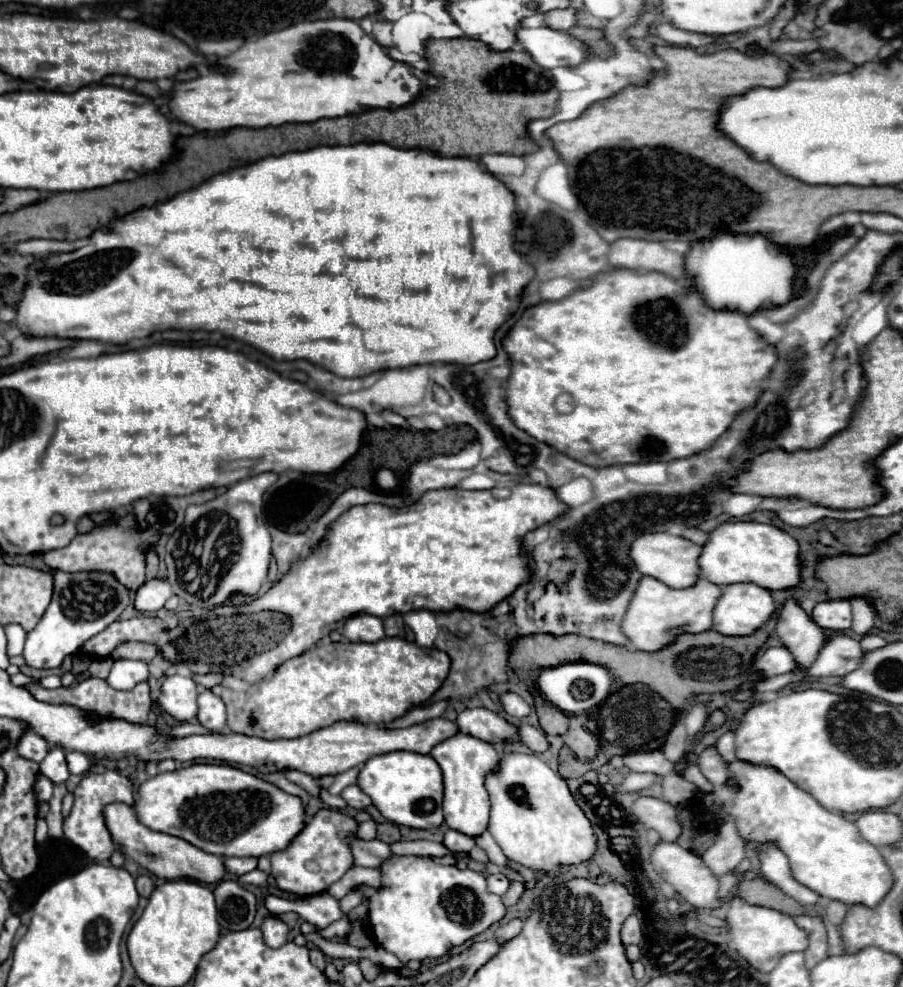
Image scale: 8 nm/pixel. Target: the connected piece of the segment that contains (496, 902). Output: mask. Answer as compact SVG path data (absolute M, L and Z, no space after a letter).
M389 856L379 868L381 884L377 888L363 884L363 898L369 902L369 924L375 942L387 952L395 954L401 962L441 958L453 946L481 934L493 922L505 916L505 906L497 894L487 892L487 882L473 870L459 870L457 866L441 866L429 856Z

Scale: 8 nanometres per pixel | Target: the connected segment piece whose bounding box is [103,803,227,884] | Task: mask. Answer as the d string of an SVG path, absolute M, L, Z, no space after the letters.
M107 804L103 816L105 816L105 826L109 828L109 834L113 836L113 844L119 846L119 852L123 852L127 860L133 860L141 868L145 868L151 876L165 878L165 880L179 880L179 878L193 876L193 880L197 880L197 882L215 884L215 882L221 882L227 874L221 856L207 854L181 838L167 836L167 834L145 828L143 824L137 822L133 809L126 804Z

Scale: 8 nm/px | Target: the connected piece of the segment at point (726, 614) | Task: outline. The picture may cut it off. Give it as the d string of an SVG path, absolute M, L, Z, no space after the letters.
M729 584L715 604L713 630L725 636L747 636L761 628L773 612L769 590L757 584Z

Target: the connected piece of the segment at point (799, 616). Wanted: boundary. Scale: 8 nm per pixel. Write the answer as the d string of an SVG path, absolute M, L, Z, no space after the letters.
M793 598L785 600L777 618L775 634L779 642L795 656L799 668L807 668L817 660L827 638L827 630L823 632L823 628L817 626Z

